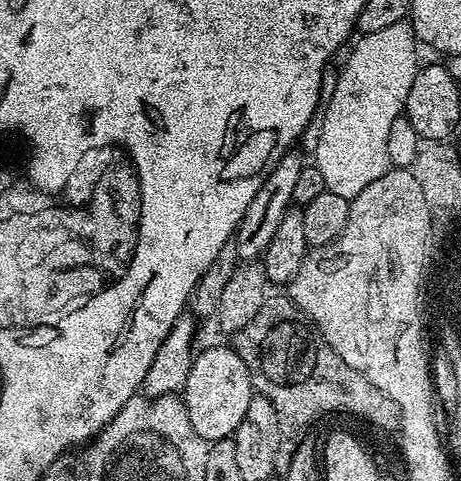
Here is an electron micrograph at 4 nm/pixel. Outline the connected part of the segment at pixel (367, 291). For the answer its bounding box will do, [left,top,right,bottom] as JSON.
[288,168,434,463]

